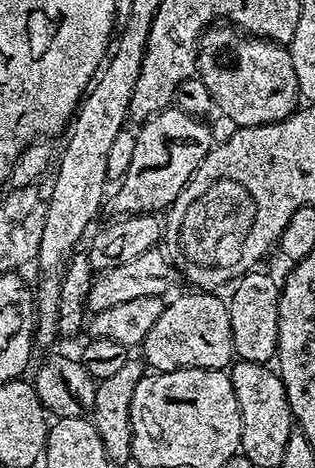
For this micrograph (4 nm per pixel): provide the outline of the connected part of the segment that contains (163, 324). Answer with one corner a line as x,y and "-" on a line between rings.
194,293
198,295
182,295
179,299
167,302
163,306
160,317
154,320
152,329
148,329
148,337
144,337
140,344
141,358
147,364
151,363
155,372
179,371
185,367
203,367
209,371
226,369
231,366
235,358
234,342
232,341
232,321
230,309
225,302
222,303
214,295
202,295
206,293

